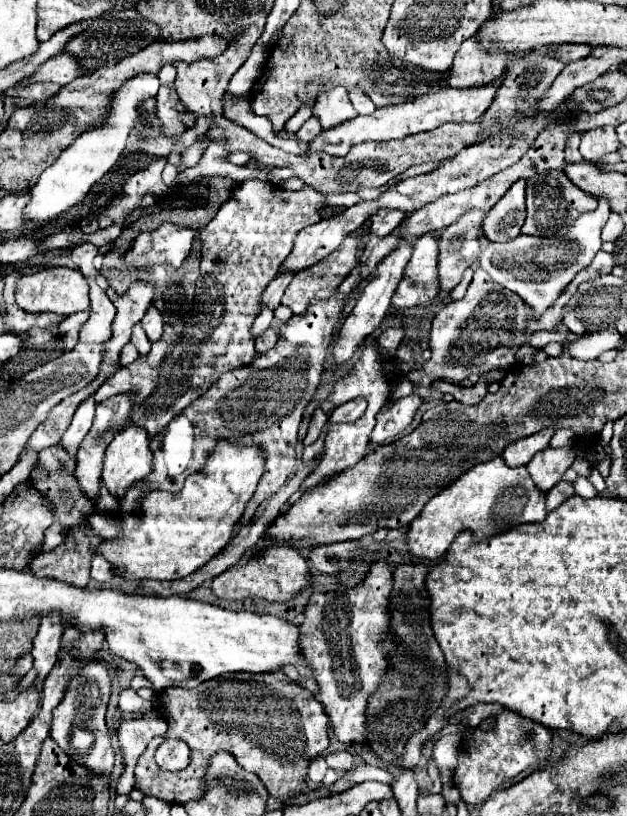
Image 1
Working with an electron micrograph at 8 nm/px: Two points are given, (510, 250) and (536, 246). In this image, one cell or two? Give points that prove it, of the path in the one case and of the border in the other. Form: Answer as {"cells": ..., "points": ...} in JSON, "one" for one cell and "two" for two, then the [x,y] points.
{"cells":"one","points":[[528,242]]}

